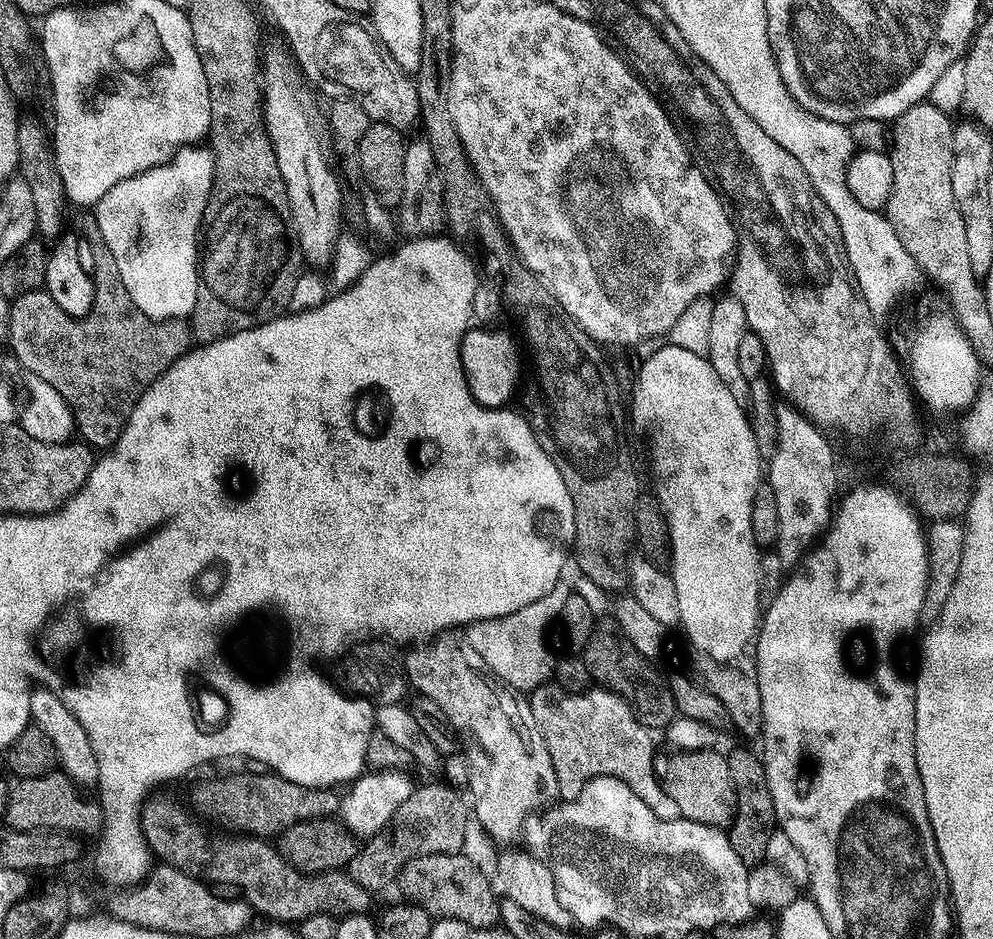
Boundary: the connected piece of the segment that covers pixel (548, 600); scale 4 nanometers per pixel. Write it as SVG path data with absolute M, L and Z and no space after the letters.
M566 580L556 583L550 594L544 595L538 600L524 606L514 614L504 615L502 618L476 620L467 627L467 645L473 651L473 655L480 661L497 679L513 691L528 694L540 685L549 683L555 675L556 662L546 644L546 632L548 628L559 619L562 607L572 592Z

